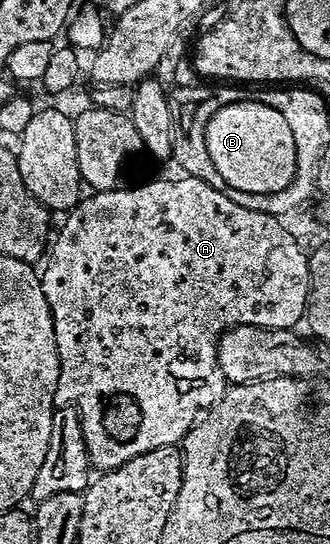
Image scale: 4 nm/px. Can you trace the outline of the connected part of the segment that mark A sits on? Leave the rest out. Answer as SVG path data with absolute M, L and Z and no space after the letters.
M186 174L180 177L180 180L151 180L148 184L136 182L126 188L92 191L84 195L79 205L62 217L63 225L59 233L57 228L49 244L49 255L45 260L47 269L41 272L43 293L45 302L49 302L59 355L59 381L55 398L78 410L79 421L83 423L87 456L100 473L125 466L125 462L141 454L178 445L187 436L187 431L226 396L229 385L218 357L219 338L223 333L237 326L294 329L295 323L304 319L307 310L311 294L309 256L280 225L277 216L267 210L258 212L253 206L238 205L227 197L226 191L213 190L212 186L197 178Z

